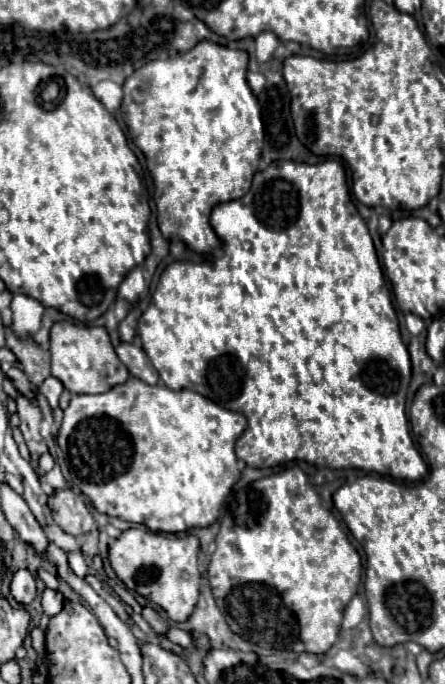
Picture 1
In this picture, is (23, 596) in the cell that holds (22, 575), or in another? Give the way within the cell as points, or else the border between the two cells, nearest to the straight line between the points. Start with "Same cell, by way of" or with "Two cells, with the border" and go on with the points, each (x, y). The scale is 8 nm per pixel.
Same cell, by way of (18, 586)

